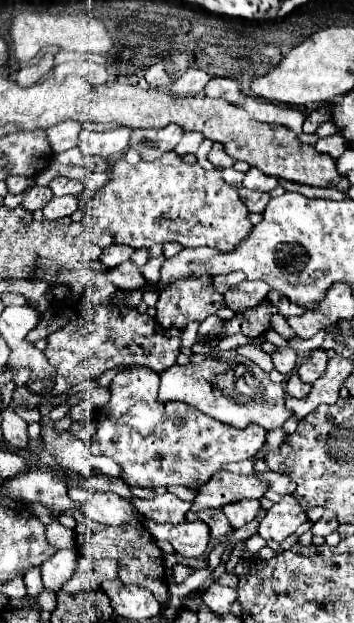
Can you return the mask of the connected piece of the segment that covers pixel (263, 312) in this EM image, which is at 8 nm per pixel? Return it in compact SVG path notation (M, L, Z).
M262 302L262 306L256 306L254 310L246 310L242 314L236 314L232 320L226 322L226 334L244 334L250 338L262 336L266 330L270 330L270 316L278 314L278 308Z

